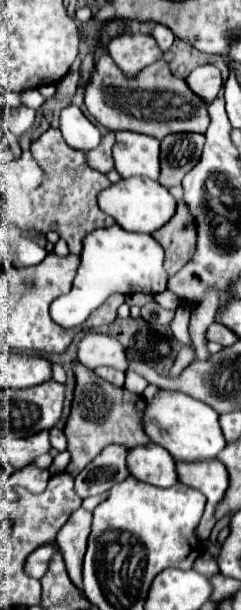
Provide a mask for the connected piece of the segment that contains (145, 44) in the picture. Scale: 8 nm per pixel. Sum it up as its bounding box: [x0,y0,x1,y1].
[108,33,162,77]

